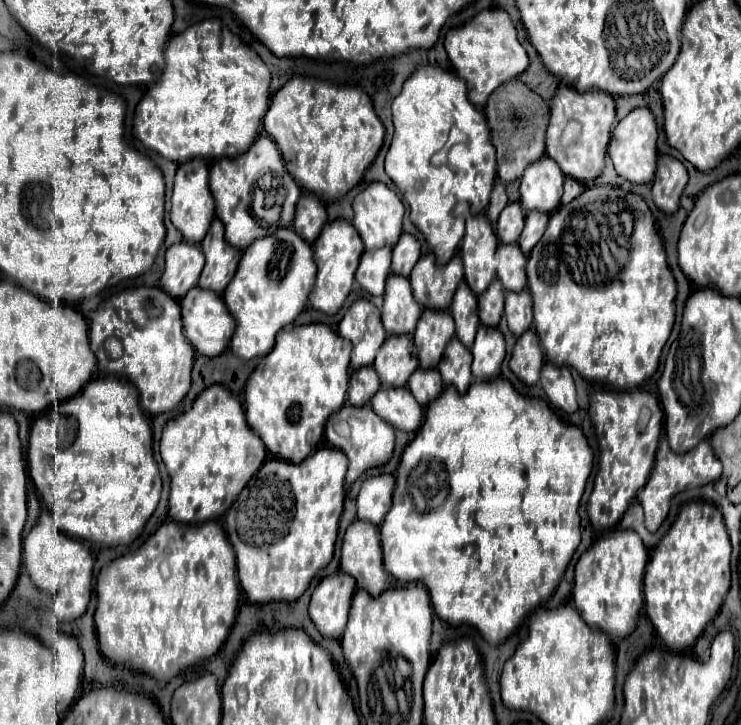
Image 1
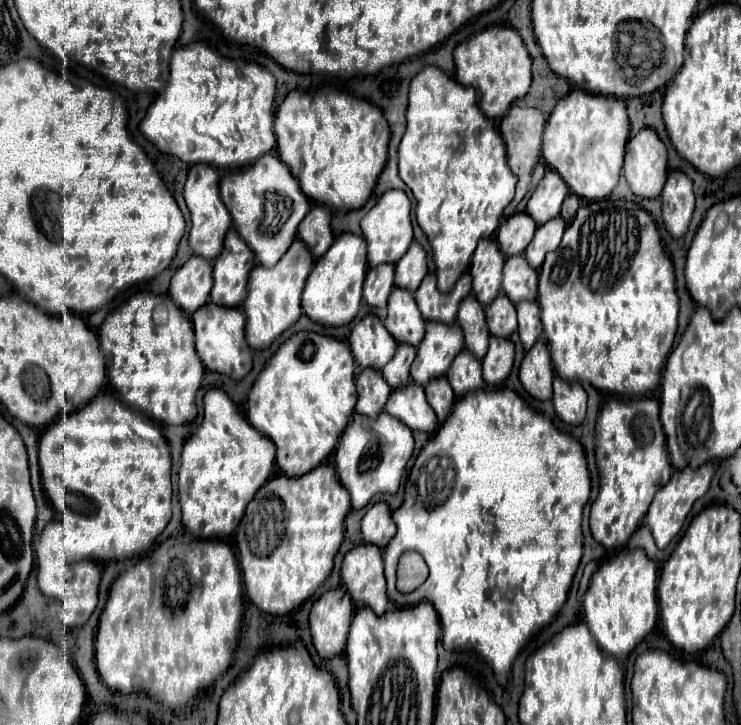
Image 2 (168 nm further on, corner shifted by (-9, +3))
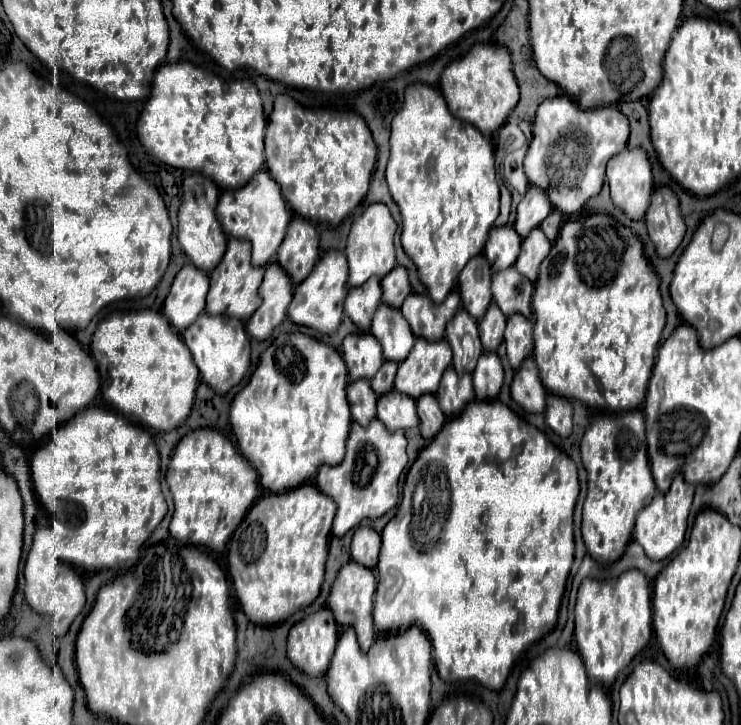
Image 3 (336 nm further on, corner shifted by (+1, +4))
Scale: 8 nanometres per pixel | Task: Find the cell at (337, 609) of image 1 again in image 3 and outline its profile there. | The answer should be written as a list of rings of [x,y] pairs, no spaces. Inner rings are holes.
[[[322,607],[312,617],[306,617],[292,625],[288,635],[288,659],[292,661],[294,667],[302,669],[308,675],[322,675],[330,665],[330,657],[334,655],[336,643],[338,643],[338,623],[334,619],[334,613],[328,607]]]

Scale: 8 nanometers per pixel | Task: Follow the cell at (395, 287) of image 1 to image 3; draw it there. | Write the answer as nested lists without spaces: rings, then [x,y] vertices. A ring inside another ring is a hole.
[[[380,303],[380,307],[376,309],[370,331],[380,341],[384,349],[384,359],[388,361],[404,361],[416,341],[402,313],[398,313],[398,309],[390,309],[390,305],[386,303]]]

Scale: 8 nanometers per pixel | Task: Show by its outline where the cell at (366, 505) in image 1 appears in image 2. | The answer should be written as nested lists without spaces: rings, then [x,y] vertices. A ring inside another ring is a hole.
[[[384,502],[374,504],[362,520],[364,542],[384,550],[388,546],[388,542],[394,538],[394,534],[396,534],[396,526],[392,522],[392,514],[390,514],[388,506]]]

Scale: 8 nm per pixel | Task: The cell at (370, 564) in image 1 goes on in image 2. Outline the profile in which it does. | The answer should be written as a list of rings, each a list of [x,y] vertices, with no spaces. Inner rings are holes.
[[[360,544],[356,548],[352,548],[344,562],[342,562],[342,584],[346,588],[346,592],[350,594],[352,602],[358,608],[372,608],[376,616],[382,616],[388,612],[390,608],[390,600],[386,596],[386,578],[384,578],[384,560],[382,560],[382,552],[376,546],[366,546]]]

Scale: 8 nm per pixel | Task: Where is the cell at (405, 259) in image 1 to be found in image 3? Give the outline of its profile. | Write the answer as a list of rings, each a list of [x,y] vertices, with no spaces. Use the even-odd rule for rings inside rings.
[[[396,265],[394,273],[388,273],[380,281],[380,285],[382,285],[382,303],[396,307],[396,309],[402,305],[406,295],[412,291],[410,281],[408,281],[408,271],[402,265]]]

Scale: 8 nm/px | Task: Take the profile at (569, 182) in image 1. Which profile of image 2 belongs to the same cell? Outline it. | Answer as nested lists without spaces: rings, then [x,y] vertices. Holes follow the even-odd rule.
[[[570,194],[570,196],[564,200],[564,204],[562,204],[560,216],[562,216],[566,222],[570,222],[570,220],[576,216],[578,208],[580,208],[580,198],[576,198],[574,194]]]

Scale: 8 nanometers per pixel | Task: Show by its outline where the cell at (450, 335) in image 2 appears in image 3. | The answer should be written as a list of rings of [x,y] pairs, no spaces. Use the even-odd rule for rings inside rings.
[[[416,339],[410,355],[400,363],[394,389],[418,399],[424,393],[436,393],[444,369],[452,363],[452,351],[446,339],[422,341]]]

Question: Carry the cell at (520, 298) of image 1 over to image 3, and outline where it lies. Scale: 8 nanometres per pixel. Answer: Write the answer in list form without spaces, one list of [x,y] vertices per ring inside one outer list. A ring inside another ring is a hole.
[[[514,313],[508,317],[504,341],[506,341],[508,361],[514,369],[518,369],[524,357],[528,357],[534,349],[532,329],[534,329],[534,323],[530,317],[524,317],[522,313]]]

